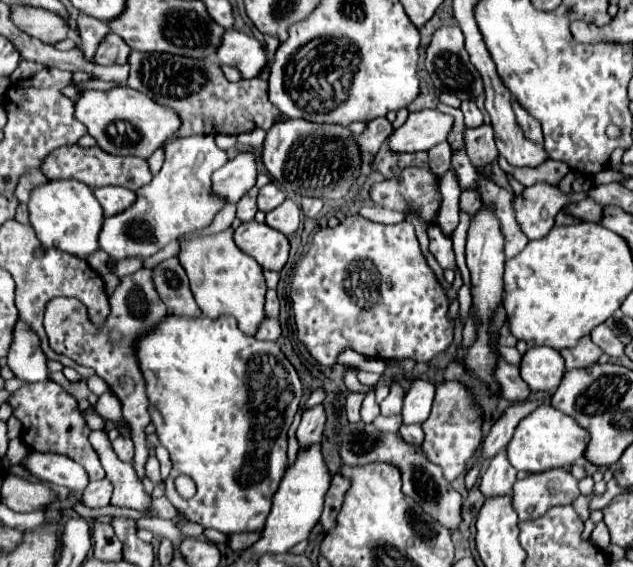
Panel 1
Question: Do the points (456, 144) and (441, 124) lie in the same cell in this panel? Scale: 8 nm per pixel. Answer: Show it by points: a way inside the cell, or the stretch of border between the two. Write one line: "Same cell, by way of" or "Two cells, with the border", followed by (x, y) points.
Two cells, with the border (437, 109), (440, 112), (443, 112), (444, 114), (451, 116), (454, 119), (454, 123), (451, 132), (447, 137), (447, 141)

